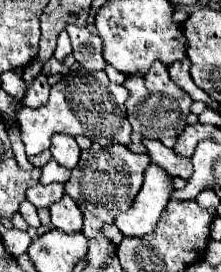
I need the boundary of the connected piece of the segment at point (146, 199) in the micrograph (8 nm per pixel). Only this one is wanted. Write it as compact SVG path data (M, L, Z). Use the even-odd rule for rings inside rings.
M150 164L144 172L144 184L140 194L134 198L128 212L116 216L116 226L124 236L144 236L152 232L164 212L164 206L170 202L172 194L172 176L160 166Z

